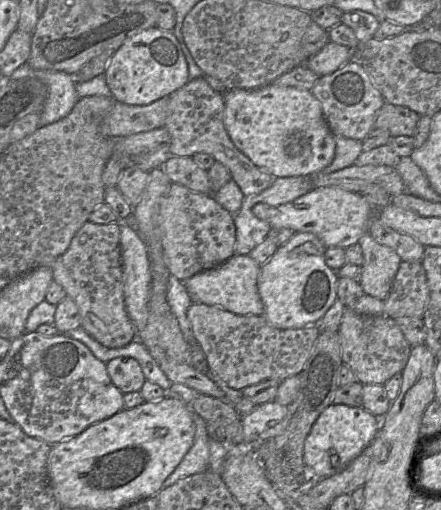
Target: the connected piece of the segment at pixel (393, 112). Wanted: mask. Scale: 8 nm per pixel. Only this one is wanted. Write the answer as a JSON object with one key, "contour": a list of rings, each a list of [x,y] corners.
{"contour":[[[385,102],[377,113],[374,127],[387,131],[390,137],[413,137],[419,119],[420,115],[409,108]]]}

